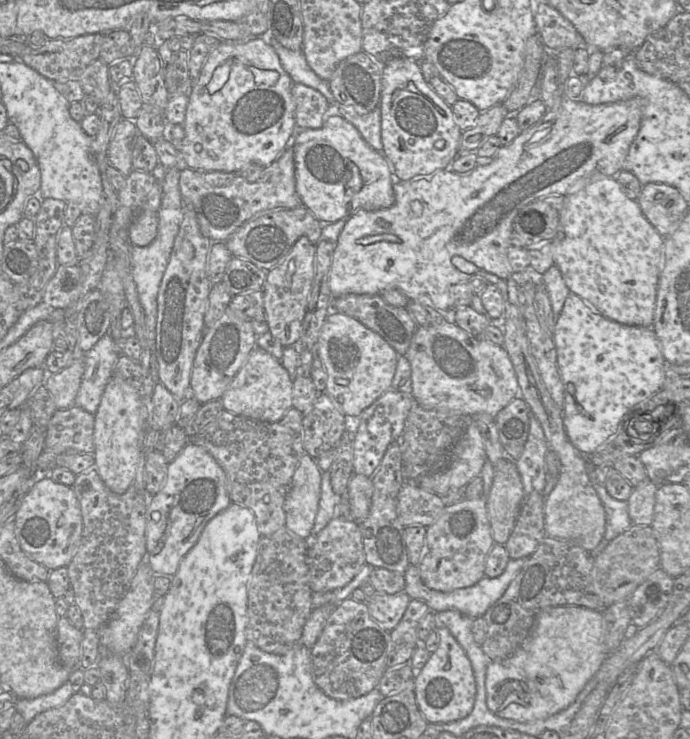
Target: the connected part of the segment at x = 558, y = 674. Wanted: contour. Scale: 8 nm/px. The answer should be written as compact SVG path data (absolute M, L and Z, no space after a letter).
M580 606L545 608L536 615L529 635L511 656L489 663L487 707L499 717L522 723L548 718L575 701L608 655L601 611Z

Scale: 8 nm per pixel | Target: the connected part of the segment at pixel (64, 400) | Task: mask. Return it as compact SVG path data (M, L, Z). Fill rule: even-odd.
M76 353L67 368L47 375L44 385L57 409L69 409L75 405L84 369L84 353Z

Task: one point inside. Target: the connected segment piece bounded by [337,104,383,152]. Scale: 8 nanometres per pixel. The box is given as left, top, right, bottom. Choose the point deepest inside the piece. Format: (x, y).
(369, 125)

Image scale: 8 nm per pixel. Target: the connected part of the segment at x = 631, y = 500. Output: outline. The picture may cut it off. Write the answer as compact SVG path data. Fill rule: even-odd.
M649 478L633 487L627 500L628 513L633 525L650 526L653 520L657 485Z

